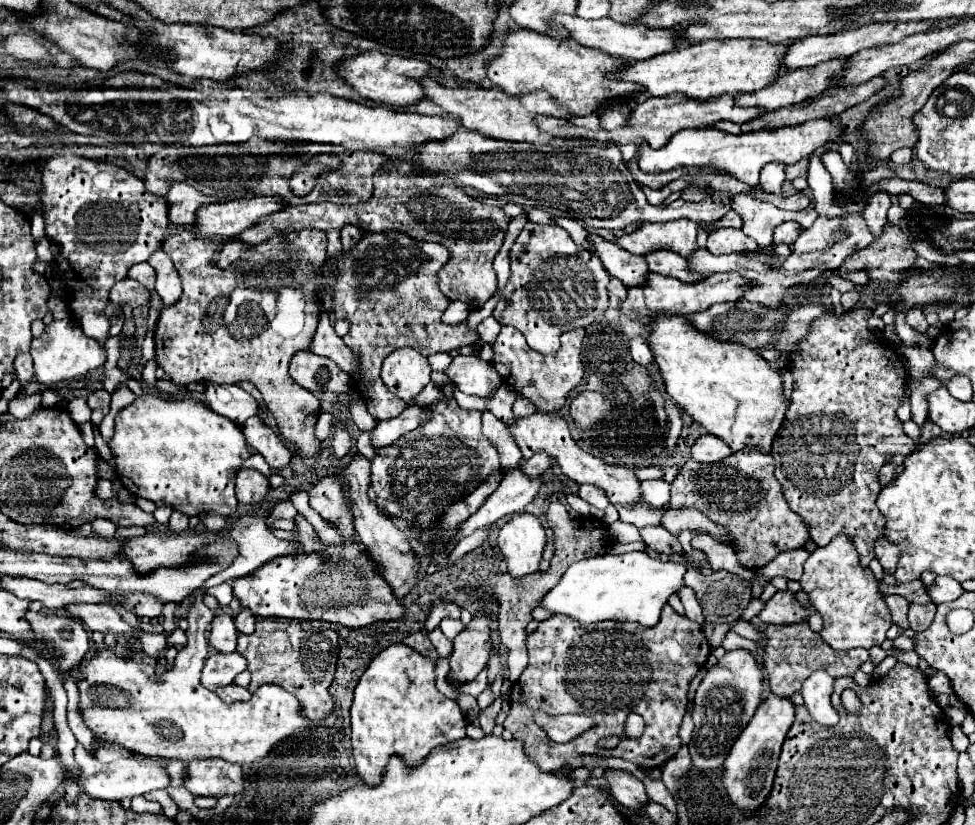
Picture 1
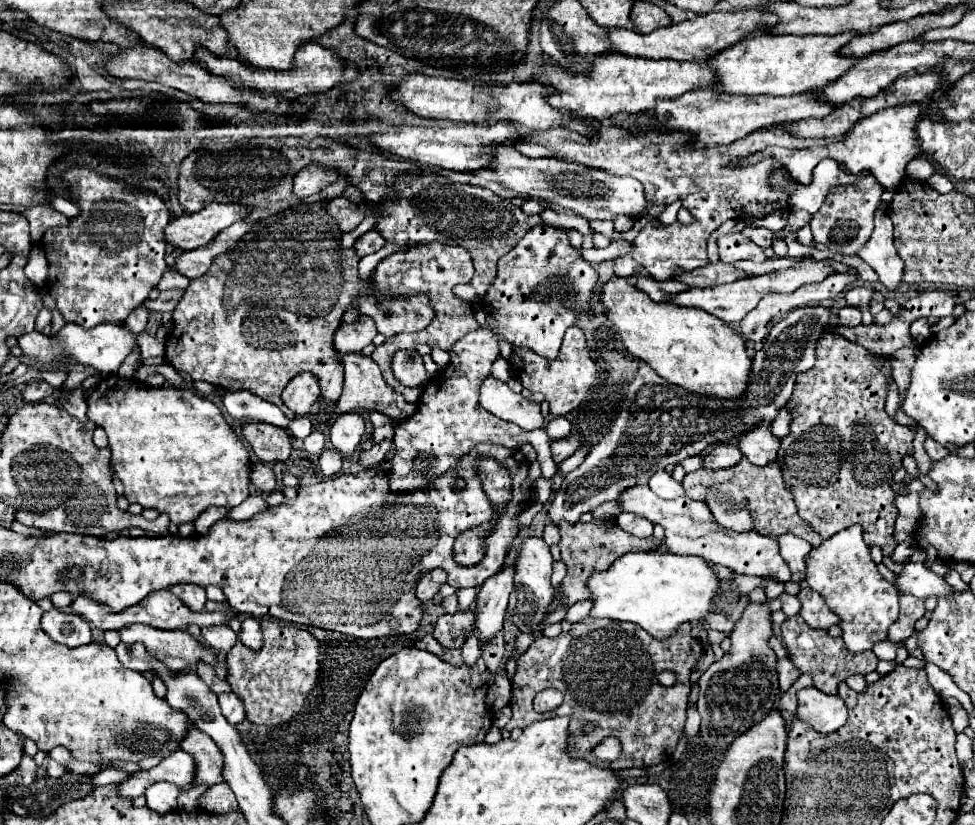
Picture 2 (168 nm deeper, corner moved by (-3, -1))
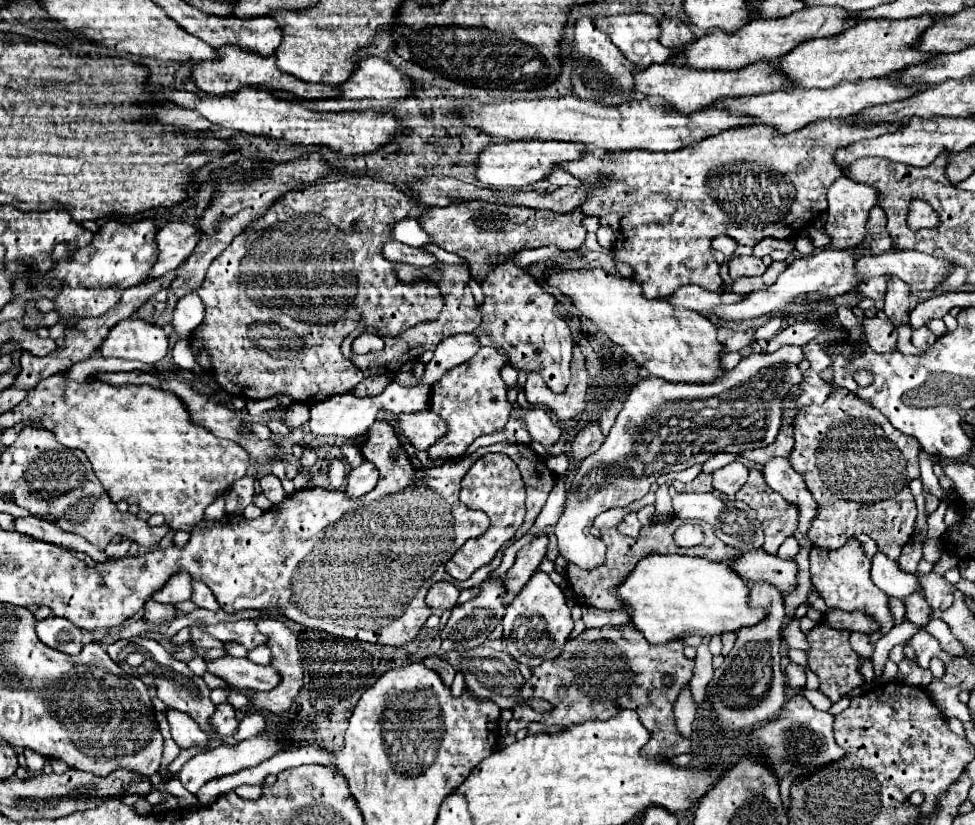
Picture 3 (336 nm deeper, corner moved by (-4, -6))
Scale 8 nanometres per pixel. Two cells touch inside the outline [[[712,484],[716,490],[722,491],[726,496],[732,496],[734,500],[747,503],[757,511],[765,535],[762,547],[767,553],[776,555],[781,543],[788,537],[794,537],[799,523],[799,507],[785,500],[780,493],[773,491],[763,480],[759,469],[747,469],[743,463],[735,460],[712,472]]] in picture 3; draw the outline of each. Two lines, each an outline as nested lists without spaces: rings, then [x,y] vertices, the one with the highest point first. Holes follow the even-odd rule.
[[[738,460],[712,472],[713,487],[722,491],[726,496],[734,497],[735,493],[745,485],[747,479],[748,469]]]
[[[748,469],[748,479],[733,499],[743,501],[757,511],[765,535],[762,547],[767,553],[776,555],[781,543],[794,537],[799,523],[799,507],[773,491],[759,469]]]

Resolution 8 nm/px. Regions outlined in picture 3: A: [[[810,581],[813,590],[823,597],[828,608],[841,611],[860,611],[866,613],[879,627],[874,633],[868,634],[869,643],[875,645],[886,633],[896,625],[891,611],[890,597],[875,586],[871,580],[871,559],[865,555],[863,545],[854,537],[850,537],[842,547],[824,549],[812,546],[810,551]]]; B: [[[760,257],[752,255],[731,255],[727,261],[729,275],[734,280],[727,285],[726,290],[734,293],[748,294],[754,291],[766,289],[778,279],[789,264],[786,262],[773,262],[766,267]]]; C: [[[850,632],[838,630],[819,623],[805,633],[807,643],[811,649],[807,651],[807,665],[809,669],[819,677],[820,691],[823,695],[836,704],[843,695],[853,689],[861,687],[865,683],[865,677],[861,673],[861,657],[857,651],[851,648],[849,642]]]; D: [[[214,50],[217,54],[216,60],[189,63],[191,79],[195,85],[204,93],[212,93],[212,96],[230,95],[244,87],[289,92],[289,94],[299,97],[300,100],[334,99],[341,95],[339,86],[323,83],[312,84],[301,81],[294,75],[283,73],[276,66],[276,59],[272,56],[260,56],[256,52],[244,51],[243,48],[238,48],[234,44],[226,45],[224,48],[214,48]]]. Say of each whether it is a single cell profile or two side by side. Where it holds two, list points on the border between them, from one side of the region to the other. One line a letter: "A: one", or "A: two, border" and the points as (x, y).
A: one
B: two, border (767, 267), (761, 274), (742, 275), (734, 280)
C: one
D: one

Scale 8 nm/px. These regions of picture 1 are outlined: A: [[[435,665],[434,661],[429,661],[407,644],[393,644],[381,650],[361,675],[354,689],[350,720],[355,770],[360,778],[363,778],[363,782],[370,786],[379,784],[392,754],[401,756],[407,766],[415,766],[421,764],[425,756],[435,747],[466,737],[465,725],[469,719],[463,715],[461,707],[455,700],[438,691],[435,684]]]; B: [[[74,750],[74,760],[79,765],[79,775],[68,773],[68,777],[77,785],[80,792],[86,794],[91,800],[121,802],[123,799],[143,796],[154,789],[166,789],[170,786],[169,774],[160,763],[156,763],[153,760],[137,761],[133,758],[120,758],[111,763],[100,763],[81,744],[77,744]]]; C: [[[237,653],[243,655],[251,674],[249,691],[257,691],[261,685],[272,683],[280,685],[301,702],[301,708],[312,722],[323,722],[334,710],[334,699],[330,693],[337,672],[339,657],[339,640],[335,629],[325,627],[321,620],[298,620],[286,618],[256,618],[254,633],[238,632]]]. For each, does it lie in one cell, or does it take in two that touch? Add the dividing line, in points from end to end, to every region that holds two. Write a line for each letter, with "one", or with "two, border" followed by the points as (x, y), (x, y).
A: one
B: one
C: one

